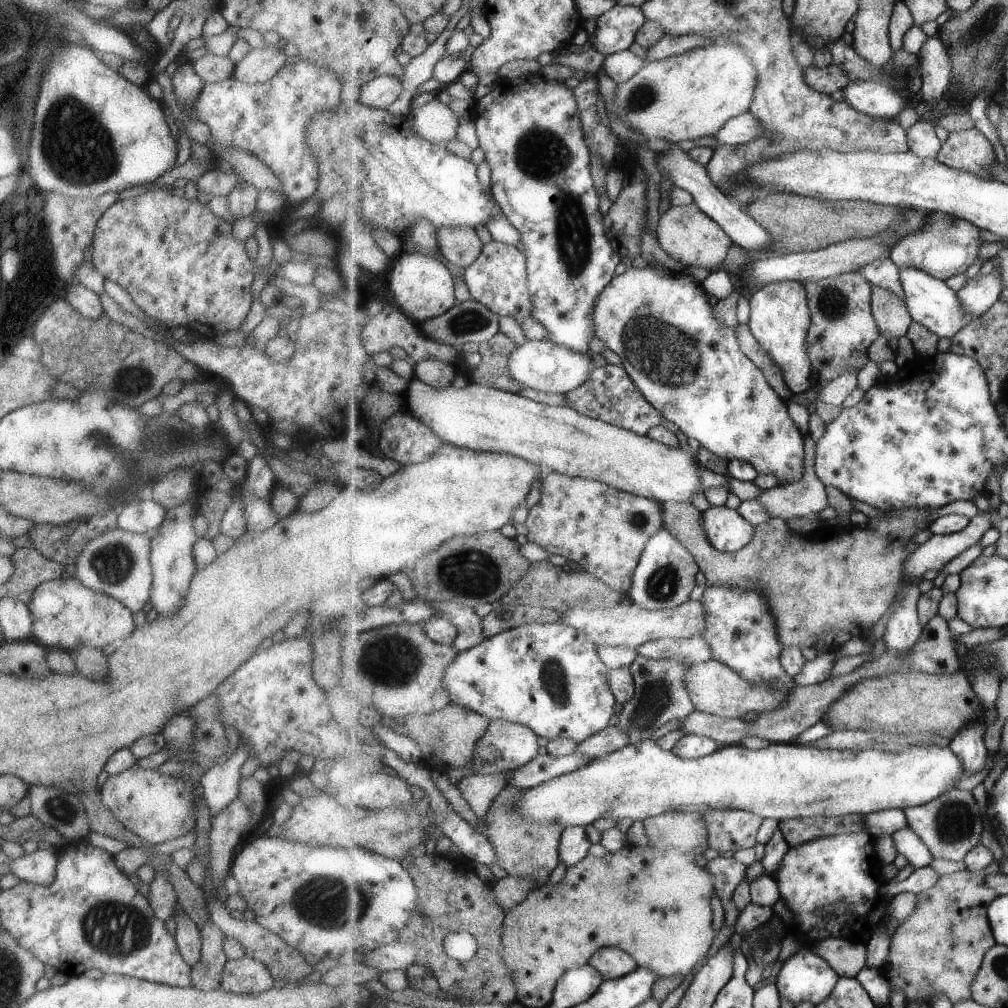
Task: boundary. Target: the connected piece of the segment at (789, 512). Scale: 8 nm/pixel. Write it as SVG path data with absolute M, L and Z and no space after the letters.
M806 462L805 476L796 483L777 484L765 489L756 497L759 503L767 507L773 517L785 520L791 518L809 518L822 525L819 514L830 506L831 501L825 492L825 484L817 478L815 470Z

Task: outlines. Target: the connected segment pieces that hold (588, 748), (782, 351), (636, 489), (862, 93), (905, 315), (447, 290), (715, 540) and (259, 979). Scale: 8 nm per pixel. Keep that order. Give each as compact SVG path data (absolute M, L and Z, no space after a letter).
M612 725L593 736L587 737L587 740L581 741L578 744L578 751L589 757L603 757L628 744L630 744L628 733L622 731L620 726Z
M787 279L767 284L752 292L748 325L762 347L782 368L784 379L791 394L803 394L813 388L812 362L806 345L811 328L812 316L806 286L802 281Z
M415 377L407 386L404 396L405 408L407 412L411 412L412 416L419 419L427 428L430 428L443 442L451 443L461 448L468 448L469 450L486 453L505 453L515 457L521 457L523 460L533 464L539 465L544 471L557 471L558 473L569 475L570 477L585 477L586 479L593 479L604 482L612 487L623 489L631 494L647 497L660 503L684 503L693 500L693 497L699 492L705 490L701 484L701 476L699 476L699 463L696 459L689 458L687 452L683 450L674 449L669 445L664 445L659 441L653 440L648 434L640 435L636 432L621 428L619 425L614 425L601 419L594 419L587 414L580 413L577 409L571 407L554 407L545 403L538 403L535 400L525 398L519 393L512 393L511 391L504 391L503 389L496 389L482 384L468 383L462 387L457 388L453 385L446 387L436 387L435 385L427 384L421 379Z
M851 81L843 93L853 108L876 119L896 120L897 114L905 108L905 100L895 84Z
M879 285L873 286L872 308L882 335L887 338L891 336L901 338L907 335L915 321L906 301L901 300L891 289Z
M406 251L390 266L387 283L395 296L395 301L417 323L424 324L429 319L444 315L455 302L454 274L446 262L417 253Z
M712 506L703 513L702 521L710 543L724 553L737 552L755 538L756 526L728 506Z
M247 956L227 959L219 981L219 989L238 995L254 995L270 989L274 983L266 966Z

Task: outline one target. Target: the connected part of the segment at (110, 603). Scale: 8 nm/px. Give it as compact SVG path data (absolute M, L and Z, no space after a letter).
M75 576L67 579L53 579L38 584L33 589L31 600L26 605L32 616L30 638L47 649L61 649L69 652L78 645L101 649L107 644L119 644L123 638L135 629L131 617L132 612L126 606L123 606L112 596L84 587Z

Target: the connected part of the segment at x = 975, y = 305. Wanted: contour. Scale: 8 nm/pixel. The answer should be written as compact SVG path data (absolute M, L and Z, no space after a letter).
M994 268L988 275L977 274L968 280L967 286L959 292L961 306L971 317L985 314L1000 298L1004 289L1004 278L1000 268Z

